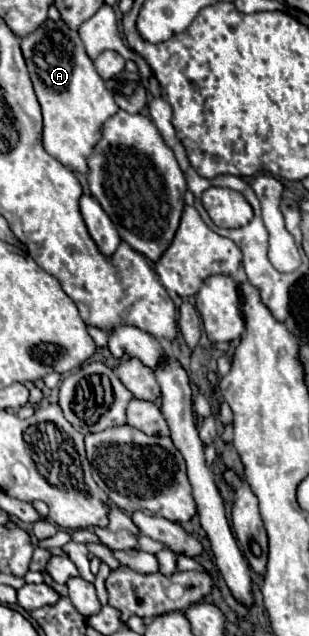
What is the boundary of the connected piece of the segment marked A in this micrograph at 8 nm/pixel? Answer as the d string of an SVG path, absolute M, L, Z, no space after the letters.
M48 20L40 30L24 38L22 54L42 106L46 152L70 170L88 176L86 158L94 152L98 138L102 138L102 126L106 120L120 110L118 104L94 70L92 60L86 56L78 32L66 28L62 20Z

